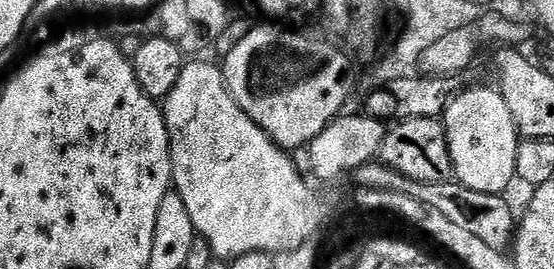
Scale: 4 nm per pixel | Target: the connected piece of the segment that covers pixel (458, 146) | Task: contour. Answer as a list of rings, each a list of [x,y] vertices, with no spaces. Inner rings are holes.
[[[487,86],[464,88],[451,99],[441,115],[447,127],[447,143],[454,181],[465,188],[490,194],[508,193],[511,181],[516,181],[517,148],[521,141],[519,130],[498,89]]]

